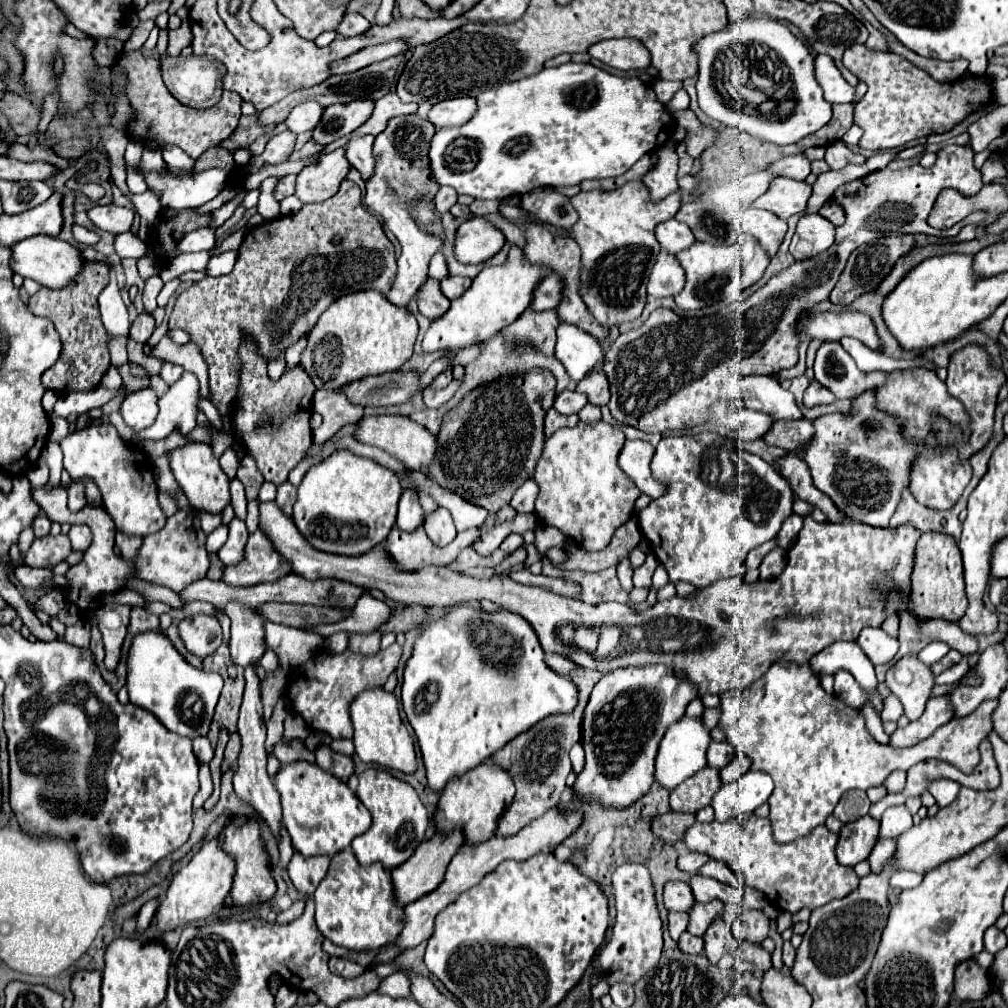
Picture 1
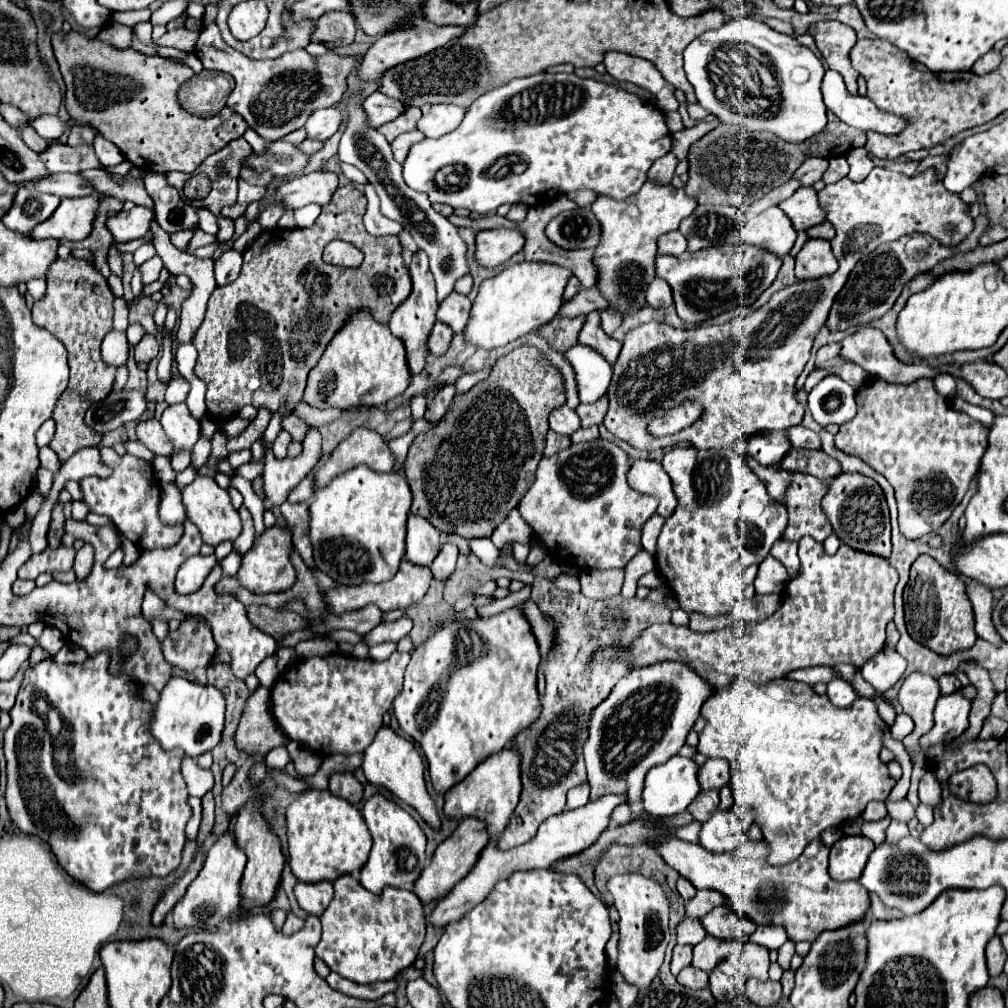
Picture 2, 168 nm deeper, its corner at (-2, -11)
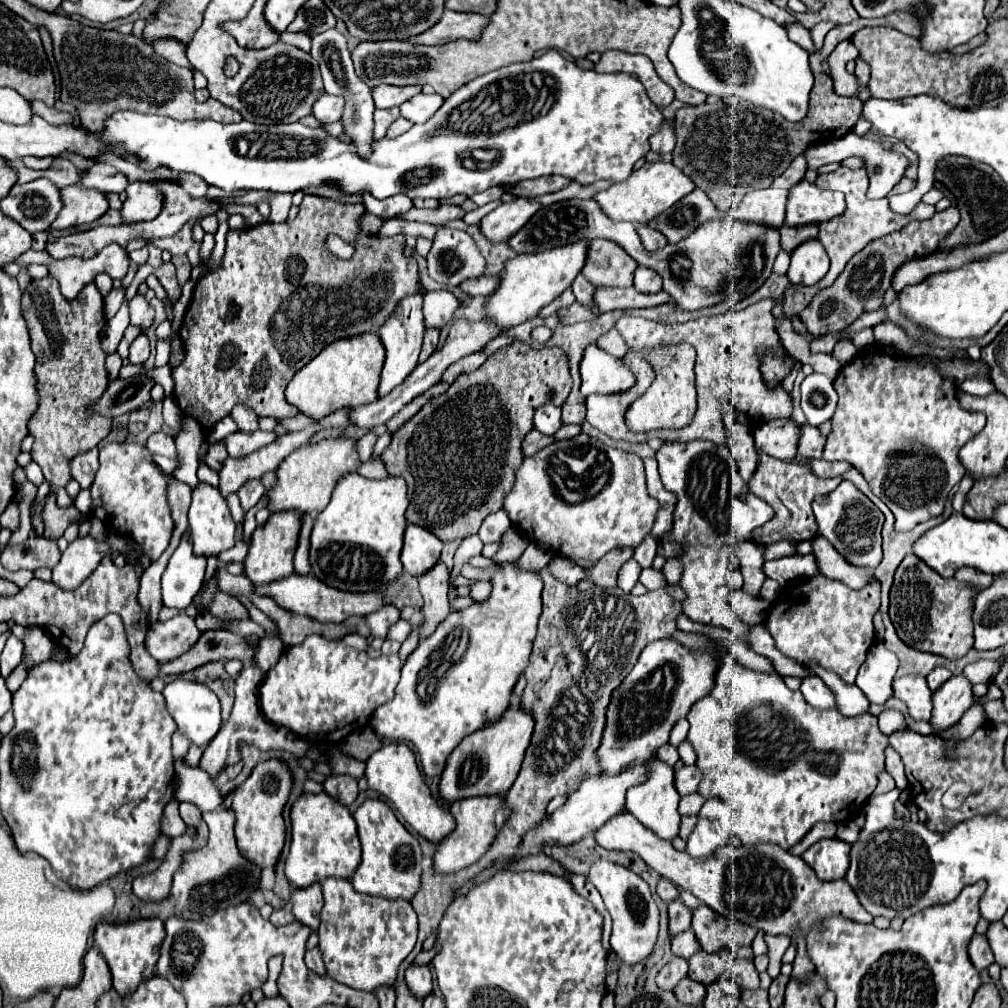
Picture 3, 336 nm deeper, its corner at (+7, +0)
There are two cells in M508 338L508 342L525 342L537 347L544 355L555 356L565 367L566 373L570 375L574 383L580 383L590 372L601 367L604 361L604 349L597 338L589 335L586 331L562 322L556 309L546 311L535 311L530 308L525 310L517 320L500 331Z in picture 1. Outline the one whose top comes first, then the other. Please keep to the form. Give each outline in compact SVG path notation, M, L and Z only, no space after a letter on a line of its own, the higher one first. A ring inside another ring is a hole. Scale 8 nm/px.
M530 308L500 333L508 338L508 342L529 343L544 355L554 356L556 331L561 323L556 309L539 312Z
M565 322L558 326L554 356L574 383L580 383L590 372L601 367L604 354L599 340L586 331Z

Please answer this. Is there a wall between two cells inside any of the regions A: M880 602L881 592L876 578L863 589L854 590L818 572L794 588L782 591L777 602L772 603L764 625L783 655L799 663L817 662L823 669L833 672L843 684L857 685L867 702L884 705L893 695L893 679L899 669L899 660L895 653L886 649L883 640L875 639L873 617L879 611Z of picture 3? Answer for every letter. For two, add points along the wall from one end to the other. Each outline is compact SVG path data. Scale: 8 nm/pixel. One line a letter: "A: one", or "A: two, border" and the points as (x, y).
A: two, border (876, 641), (869, 647), (865, 659), (858, 669), (854, 680), (855, 683)

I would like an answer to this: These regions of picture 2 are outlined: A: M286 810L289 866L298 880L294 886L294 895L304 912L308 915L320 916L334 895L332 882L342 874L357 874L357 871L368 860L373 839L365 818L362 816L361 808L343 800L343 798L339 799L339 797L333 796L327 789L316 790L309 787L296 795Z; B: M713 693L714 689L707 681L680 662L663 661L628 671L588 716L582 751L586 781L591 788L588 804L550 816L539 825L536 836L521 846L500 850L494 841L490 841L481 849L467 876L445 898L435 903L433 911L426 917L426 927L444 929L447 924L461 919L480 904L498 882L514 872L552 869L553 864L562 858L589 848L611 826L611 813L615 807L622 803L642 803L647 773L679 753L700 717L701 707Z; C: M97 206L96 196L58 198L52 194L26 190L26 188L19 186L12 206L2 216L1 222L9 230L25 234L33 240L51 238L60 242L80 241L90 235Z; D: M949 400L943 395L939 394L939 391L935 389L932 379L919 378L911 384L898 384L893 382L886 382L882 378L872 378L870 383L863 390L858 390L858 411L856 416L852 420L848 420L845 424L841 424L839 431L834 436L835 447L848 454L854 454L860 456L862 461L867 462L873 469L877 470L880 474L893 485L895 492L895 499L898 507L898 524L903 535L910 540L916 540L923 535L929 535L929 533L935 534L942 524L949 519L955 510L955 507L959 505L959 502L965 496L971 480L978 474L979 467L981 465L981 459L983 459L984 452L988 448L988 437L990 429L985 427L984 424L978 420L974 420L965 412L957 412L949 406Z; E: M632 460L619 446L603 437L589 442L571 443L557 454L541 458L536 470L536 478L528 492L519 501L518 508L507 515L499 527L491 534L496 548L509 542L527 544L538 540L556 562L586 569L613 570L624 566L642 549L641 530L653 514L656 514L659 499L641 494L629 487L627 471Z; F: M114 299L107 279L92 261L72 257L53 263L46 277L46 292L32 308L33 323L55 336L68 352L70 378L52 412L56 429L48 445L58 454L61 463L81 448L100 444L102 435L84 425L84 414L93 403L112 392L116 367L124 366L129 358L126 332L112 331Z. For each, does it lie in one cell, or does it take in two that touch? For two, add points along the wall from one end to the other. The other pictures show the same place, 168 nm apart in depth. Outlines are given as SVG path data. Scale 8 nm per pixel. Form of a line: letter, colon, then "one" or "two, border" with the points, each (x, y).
A: two, border (298, 881), (313, 882), (326, 879), (331, 882)
B: two, border (590, 801), (606, 794), (617, 794), (621, 795), (626, 802)
C: two, border (62, 198), (51, 214), (40, 223), (37, 223), (26, 235)
D: one
E: two, border (518, 508), (518, 512), (527, 522), (535, 537)
F: two, border (111, 331), (102, 338), (99, 352), (105, 362), (115, 367)

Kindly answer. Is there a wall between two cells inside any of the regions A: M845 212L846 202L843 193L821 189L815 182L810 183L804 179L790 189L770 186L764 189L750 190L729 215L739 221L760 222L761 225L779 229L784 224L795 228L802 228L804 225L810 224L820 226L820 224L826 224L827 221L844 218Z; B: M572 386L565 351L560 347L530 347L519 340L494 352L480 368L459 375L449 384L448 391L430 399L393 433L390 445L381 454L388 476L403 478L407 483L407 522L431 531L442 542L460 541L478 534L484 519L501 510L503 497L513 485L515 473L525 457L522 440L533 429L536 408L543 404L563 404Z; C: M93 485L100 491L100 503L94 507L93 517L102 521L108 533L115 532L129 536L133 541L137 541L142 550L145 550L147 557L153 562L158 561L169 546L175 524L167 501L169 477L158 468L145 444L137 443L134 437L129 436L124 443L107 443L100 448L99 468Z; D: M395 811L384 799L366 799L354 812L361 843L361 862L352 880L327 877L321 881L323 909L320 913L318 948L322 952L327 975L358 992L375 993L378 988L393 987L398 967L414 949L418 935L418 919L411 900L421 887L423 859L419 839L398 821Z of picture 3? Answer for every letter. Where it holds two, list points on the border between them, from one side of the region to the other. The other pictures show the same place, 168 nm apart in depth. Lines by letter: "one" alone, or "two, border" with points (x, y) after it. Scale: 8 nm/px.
A: two, border (789, 189), (785, 205), (784, 223)
B: one
C: one
D: two, border (351, 880), (351, 885), (363, 894), (381, 896), (387, 899), (402, 899), (410, 902)

